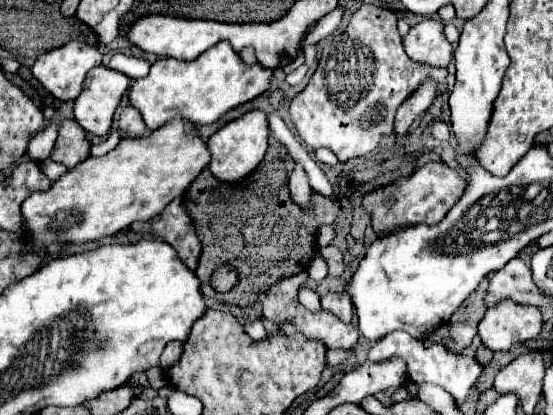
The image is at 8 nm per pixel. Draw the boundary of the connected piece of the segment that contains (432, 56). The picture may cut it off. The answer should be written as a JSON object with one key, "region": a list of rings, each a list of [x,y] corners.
{"region":[[[426,18],[412,26],[404,36],[404,48],[412,60],[432,66],[448,66],[454,54],[452,44],[444,36],[442,20],[434,18]]]}

